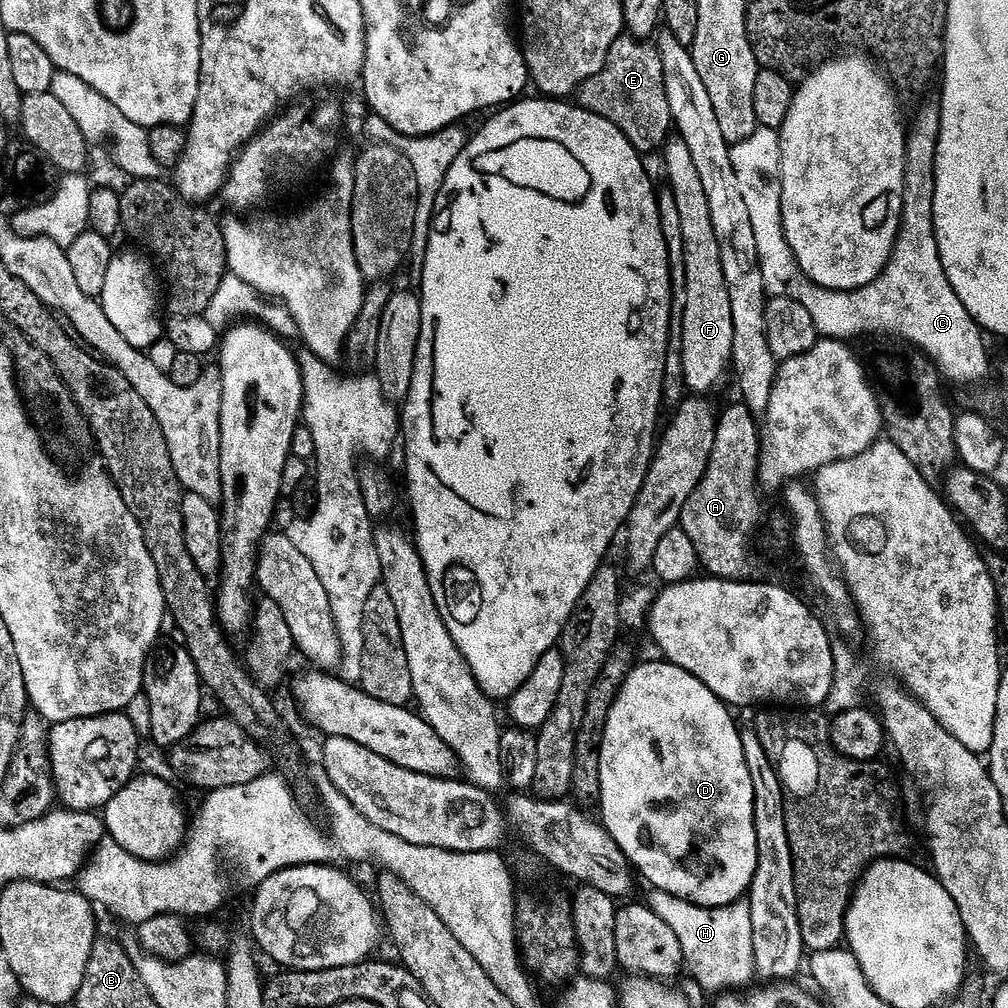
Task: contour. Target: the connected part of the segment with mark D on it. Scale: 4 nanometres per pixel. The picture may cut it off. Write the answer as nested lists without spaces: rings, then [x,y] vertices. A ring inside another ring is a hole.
[[[637,663],[633,667],[610,710],[610,718],[606,718],[606,734],[600,747],[602,794],[598,816],[610,838],[614,838],[622,854],[626,854],[628,863],[639,875],[641,872],[652,883],[651,887],[655,891],[674,894],[703,908],[721,908],[733,904],[736,900],[745,899],[758,870],[758,834],[754,826],[754,778],[750,778],[750,766],[746,766],[746,754],[742,750],[741,725],[736,724],[735,718],[732,717],[733,709],[716,697],[701,680],[694,678],[694,674],[682,670],[677,664],[659,663]]]

